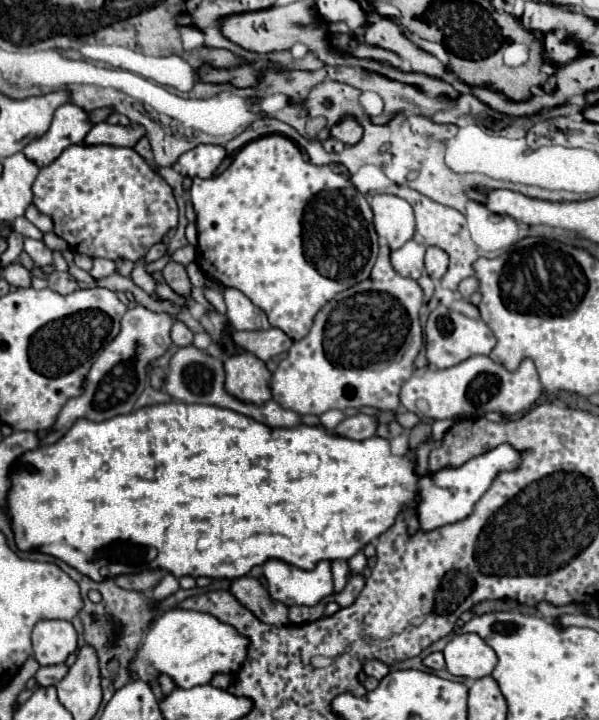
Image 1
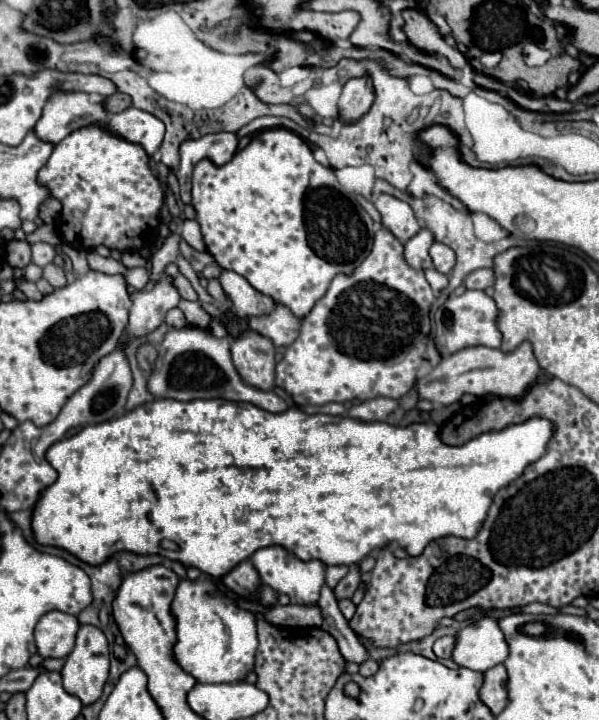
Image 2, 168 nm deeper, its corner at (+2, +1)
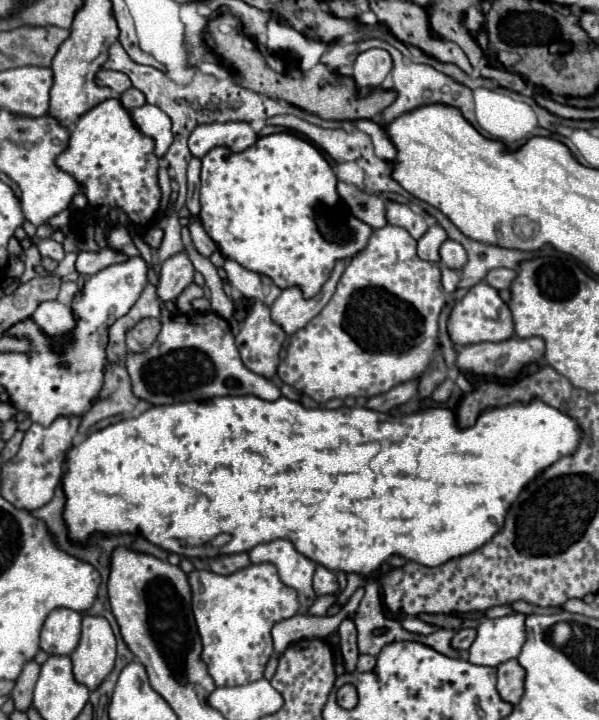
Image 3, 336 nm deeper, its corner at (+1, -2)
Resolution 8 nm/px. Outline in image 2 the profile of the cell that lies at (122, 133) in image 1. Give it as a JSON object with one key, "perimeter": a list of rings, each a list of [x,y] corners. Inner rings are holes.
{"perimeter":[[[129,107],[121,113],[115,113],[107,123],[107,129],[113,135],[119,135],[131,143],[143,145],[143,149],[149,155],[157,153],[165,135],[163,121],[137,107]]]}

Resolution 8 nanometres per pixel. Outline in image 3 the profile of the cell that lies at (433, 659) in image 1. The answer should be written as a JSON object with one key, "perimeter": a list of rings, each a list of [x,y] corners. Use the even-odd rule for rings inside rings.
{"perimeter":[[[458,630],[450,642],[450,646],[454,650],[468,650],[470,644],[474,642],[474,632],[476,630]]]}

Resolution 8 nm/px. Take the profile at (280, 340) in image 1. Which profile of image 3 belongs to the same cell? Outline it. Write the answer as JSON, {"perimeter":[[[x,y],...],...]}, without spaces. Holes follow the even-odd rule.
{"perimeter":[[[338,262],[332,276],[328,278],[328,282],[322,286],[322,290],[310,298],[304,300],[302,292],[298,288],[286,288],[282,290],[282,294],[278,296],[278,300],[272,304],[270,312],[272,312],[272,322],[278,324],[286,336],[296,334],[300,328],[304,328],[332,298],[334,288],[342,276],[342,270],[346,268],[344,262]]]}

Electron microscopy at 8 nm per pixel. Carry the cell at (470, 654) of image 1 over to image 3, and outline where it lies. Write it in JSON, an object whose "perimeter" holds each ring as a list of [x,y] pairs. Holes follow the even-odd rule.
{"perimeter":[[[524,614],[488,618],[476,628],[476,638],[468,650],[468,662],[478,666],[498,666],[518,658],[526,640]]]}

